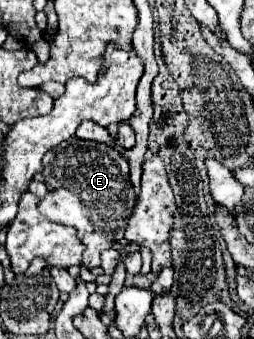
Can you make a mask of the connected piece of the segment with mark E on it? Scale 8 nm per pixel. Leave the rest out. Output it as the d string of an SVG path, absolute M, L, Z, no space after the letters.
M70 137L52 147L44 155L42 165L48 193L38 203L38 211L48 221L72 225L78 231L80 241L86 245L82 265L88 269L98 267L100 253L124 237L126 223L136 207L128 161L112 145Z

